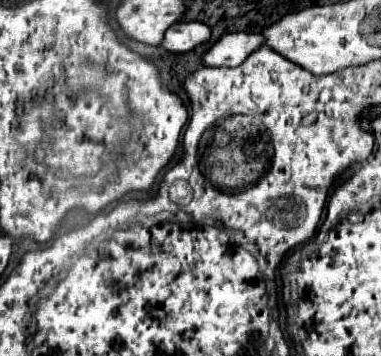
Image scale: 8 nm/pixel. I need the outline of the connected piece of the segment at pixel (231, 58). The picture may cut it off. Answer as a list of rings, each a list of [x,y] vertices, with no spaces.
[[[228,33],[210,47],[204,55],[204,63],[208,67],[238,67],[260,49],[264,41],[266,39],[260,33]]]

